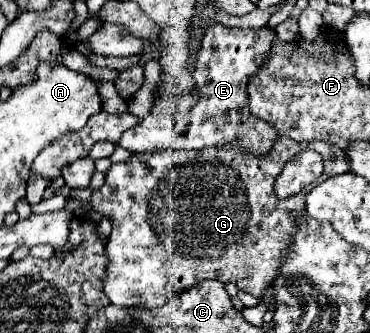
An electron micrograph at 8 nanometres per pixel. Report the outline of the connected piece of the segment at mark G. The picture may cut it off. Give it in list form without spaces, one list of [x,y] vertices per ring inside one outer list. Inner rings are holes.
[[[290,137],[276,141],[276,149],[272,149],[268,157],[248,157],[248,153],[240,153],[236,145],[218,145],[200,151],[170,149],[136,153],[124,163],[112,163],[106,171],[106,183],[98,191],[92,191],[90,197],[92,209],[112,221],[112,233],[106,243],[108,267],[104,277],[104,293],[110,303],[118,307],[156,309],[166,303],[166,297],[178,295],[204,279],[218,279],[222,283],[232,281],[240,291],[262,297],[276,279],[276,273],[280,273],[280,265],[284,265],[284,257],[288,257],[296,229],[306,221],[306,193],[278,199],[272,191],[272,183],[278,175],[278,165],[306,149],[314,149],[324,157],[324,175],[320,181],[334,175],[334,171],[350,171],[348,157],[344,157],[344,151],[336,149],[336,145],[324,141],[298,143]]]

